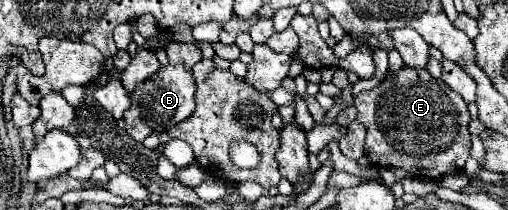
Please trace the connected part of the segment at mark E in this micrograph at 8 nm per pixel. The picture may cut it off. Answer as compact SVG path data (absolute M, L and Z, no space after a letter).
M402 67L396 73L388 73L386 79L372 91L362 91L354 105L358 109L356 121L366 127L364 155L376 167L402 167L412 177L428 177L436 179L448 173L460 173L464 169L466 159L470 157L470 131L468 121L470 113L466 101L452 91L442 79L432 77L426 69Z

